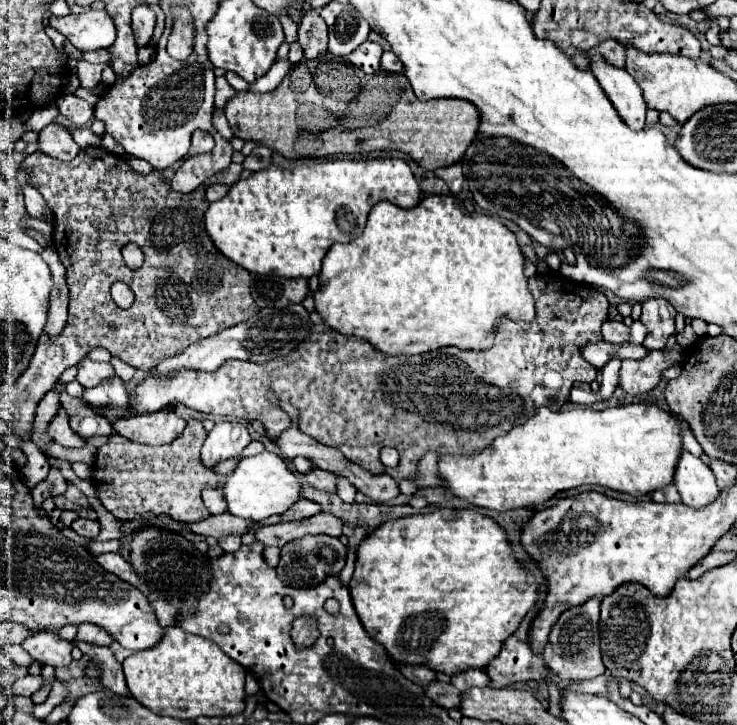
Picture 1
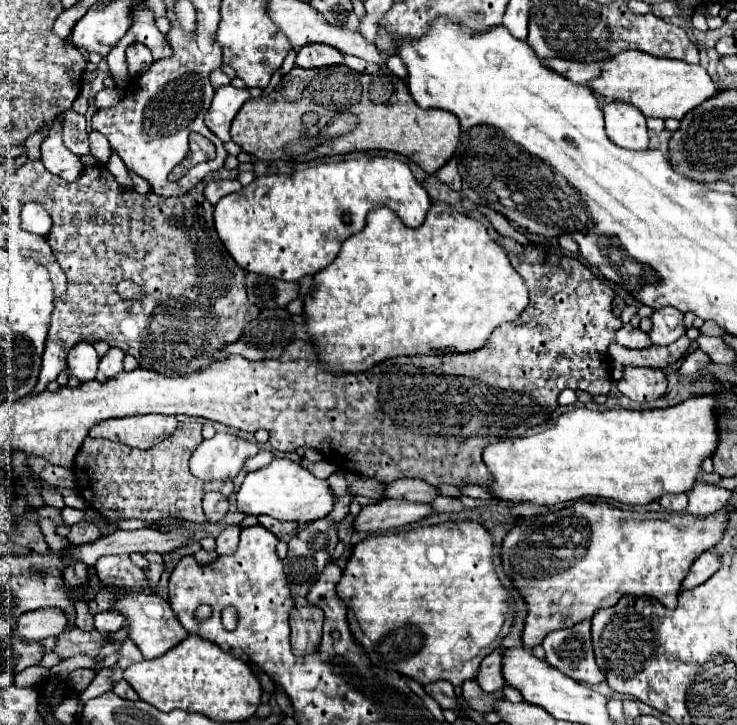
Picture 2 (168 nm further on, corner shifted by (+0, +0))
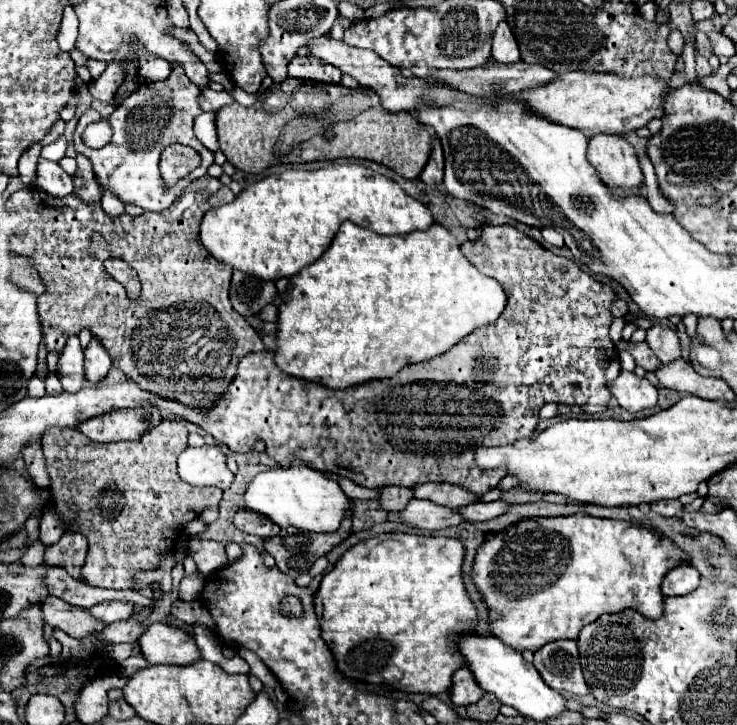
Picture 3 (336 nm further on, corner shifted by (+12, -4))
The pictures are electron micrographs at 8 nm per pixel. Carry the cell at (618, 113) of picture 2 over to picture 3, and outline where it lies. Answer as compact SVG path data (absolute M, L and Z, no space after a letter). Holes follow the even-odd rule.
M594 136L586 154L608 188L614 188L622 196L638 194L642 190L644 174L634 148L624 136Z

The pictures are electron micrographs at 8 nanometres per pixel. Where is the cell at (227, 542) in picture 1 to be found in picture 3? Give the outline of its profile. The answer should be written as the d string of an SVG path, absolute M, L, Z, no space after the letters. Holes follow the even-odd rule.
M200 538L192 540L188 546L188 554L192 556L202 574L212 574L228 564L224 546L214 540L200 540Z

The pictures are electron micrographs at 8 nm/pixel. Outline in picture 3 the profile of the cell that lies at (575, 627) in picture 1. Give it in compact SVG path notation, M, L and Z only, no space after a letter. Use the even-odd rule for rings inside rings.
M556 640L534 652L534 668L542 680L558 690L584 696L590 692L578 660L578 646L574 640Z

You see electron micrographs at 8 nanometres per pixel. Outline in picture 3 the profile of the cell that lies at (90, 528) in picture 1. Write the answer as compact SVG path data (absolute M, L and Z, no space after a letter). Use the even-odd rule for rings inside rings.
M66 532L54 546L46 548L44 560L50 566L64 568L72 578L82 580L78 570L84 566L86 552L88 552L86 536L82 536L78 532Z

